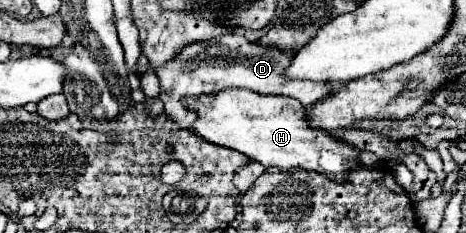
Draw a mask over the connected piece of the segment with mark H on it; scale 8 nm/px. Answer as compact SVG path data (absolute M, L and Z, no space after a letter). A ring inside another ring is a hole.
M223 88L213 94L187 96L183 100L187 110L197 114L197 120L189 128L203 140L237 150L263 166L279 166L283 170L303 168L325 174L333 180L345 180L347 172L355 168L355 156L349 158L347 152L355 152L353 146L339 142L321 130L307 126L305 108L287 96L263 96L247 88Z

